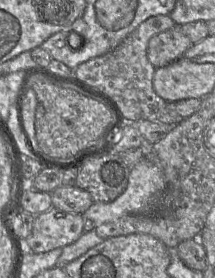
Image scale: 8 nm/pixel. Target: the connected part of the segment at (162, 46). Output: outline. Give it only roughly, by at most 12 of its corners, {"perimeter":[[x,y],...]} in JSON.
{"perimeter":[[175,26],[150,38],[147,57],[157,69],[192,41]]}

